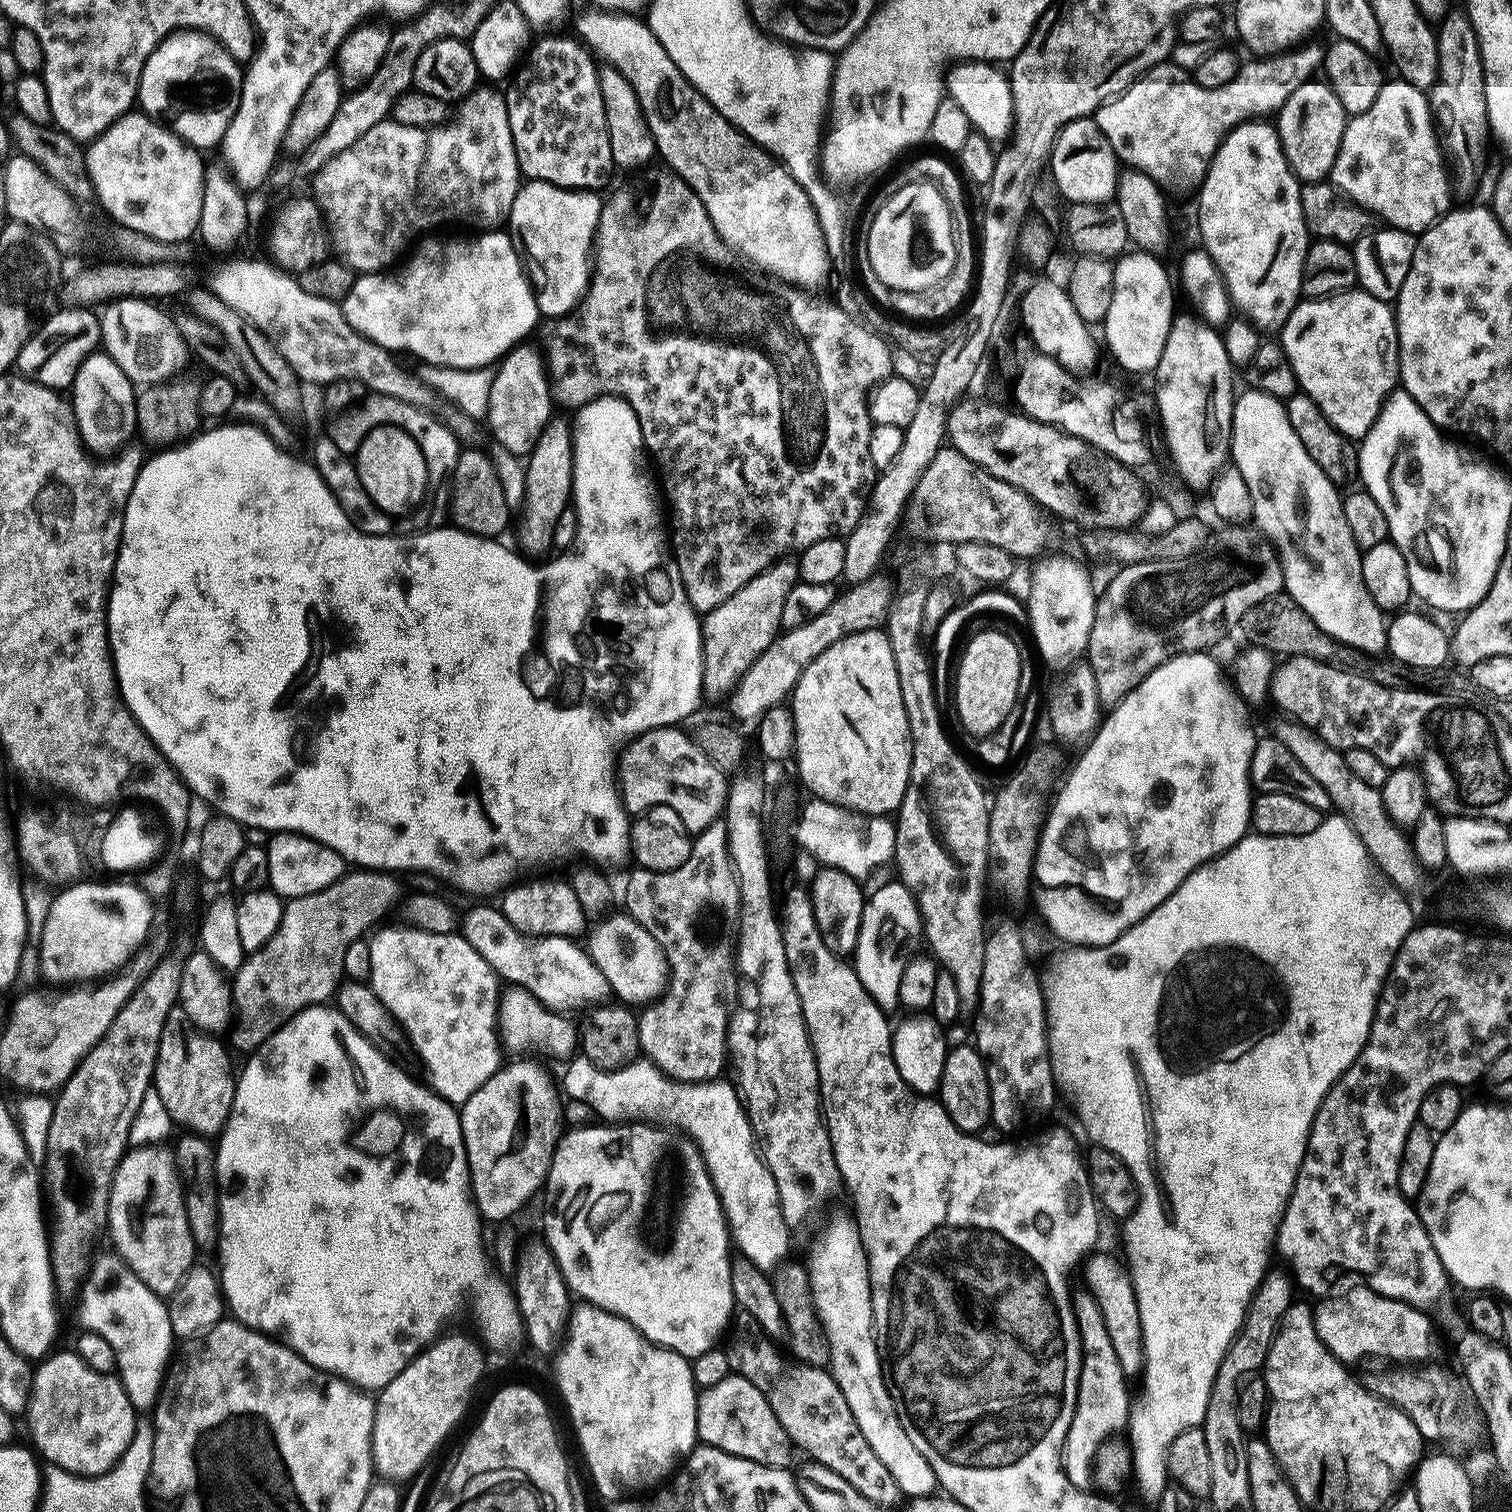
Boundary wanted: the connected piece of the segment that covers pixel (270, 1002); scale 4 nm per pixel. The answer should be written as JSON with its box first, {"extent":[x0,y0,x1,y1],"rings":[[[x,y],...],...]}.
{"extent":[227,871,400,1054],"rings":[[[352,871],[314,894],[288,900],[276,933],[259,951],[251,953],[243,966],[234,973],[233,980],[236,981],[231,981],[230,984],[234,1019],[230,1024],[232,1033],[228,1036],[229,1041],[227,1040],[233,1049],[236,1047],[238,1051],[244,1052],[243,1054],[251,1054],[262,1046],[262,1042],[266,1042],[266,1038],[273,1036],[286,1021],[297,1016],[302,1010],[327,1005],[335,997],[344,976],[344,955],[348,947],[365,934],[371,933],[381,923],[379,920],[399,902],[400,884],[392,877],[395,875],[391,871]]]}

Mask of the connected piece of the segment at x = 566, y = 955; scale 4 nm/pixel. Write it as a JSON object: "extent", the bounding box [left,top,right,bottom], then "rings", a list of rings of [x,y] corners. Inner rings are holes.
{"extent":[462,907,610,1013],"rings":[[[499,907],[476,908],[472,916],[463,917],[462,934],[474,934],[476,945],[501,981],[525,988],[541,1005],[556,1013],[571,1013],[571,1008],[590,1006],[607,999],[610,989],[606,974],[598,970],[591,956],[570,936],[537,936],[529,938],[510,924]]]}

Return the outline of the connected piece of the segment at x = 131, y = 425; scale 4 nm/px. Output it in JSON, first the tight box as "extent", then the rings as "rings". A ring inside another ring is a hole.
{"extent":[70,351,137,453],"rings":[[[107,351],[93,352],[82,362],[82,366],[78,366],[78,374],[70,389],[70,403],[72,413],[76,416],[76,428],[80,431],[81,441],[93,453],[108,452],[111,448],[119,449],[129,441],[127,439],[132,431],[133,434],[137,431],[137,395],[132,379]]]}

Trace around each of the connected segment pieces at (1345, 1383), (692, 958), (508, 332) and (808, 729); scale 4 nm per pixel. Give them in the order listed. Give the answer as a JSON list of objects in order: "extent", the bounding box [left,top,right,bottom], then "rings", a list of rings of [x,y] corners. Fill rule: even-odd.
[{"extent":[1262,1302,1426,1506],"rings":[[[1294,1302],[1288,1307],[1284,1317],[1280,1319],[1280,1327],[1276,1329],[1276,1337],[1272,1339],[1272,1345],[1270,1346],[1268,1357],[1262,1369],[1262,1379],[1265,1388],[1268,1389],[1266,1419],[1262,1425],[1262,1432],[1267,1439],[1270,1450],[1276,1455],[1276,1460],[1280,1464],[1280,1469],[1283,1470],[1285,1478],[1291,1482],[1292,1489],[1295,1490],[1296,1497],[1300,1499],[1301,1505],[1308,1506],[1308,1504],[1315,1502],[1316,1496],[1318,1500],[1318,1497],[1321,1495],[1320,1485],[1316,1483],[1316,1480],[1320,1480],[1320,1464],[1325,1457],[1330,1456],[1331,1445],[1335,1445],[1337,1449],[1343,1449],[1343,1452],[1347,1453],[1347,1464],[1350,1465],[1351,1474],[1356,1477],[1360,1483],[1385,1487],[1388,1487],[1387,1476],[1391,1476],[1395,1482],[1399,1481],[1403,1472],[1406,1471],[1407,1468],[1408,1471],[1415,1469],[1416,1465],[1420,1463],[1422,1457],[1425,1455],[1426,1449],[1424,1449],[1424,1447],[1426,1447],[1426,1441],[1424,1437],[1420,1435],[1416,1424],[1417,1421],[1413,1419],[1409,1413],[1402,1411],[1400,1408],[1396,1408],[1395,1405],[1389,1404],[1385,1400],[1381,1400],[1375,1394],[1365,1389],[1359,1379],[1349,1371],[1346,1365],[1320,1341],[1316,1333],[1316,1318],[1311,1307],[1307,1308],[1306,1305],[1300,1304],[1300,1302]]]},{"extent":[624,825,742,1084],"rings":[[[713,825],[705,828],[693,839],[690,858],[674,870],[647,872],[637,867],[635,871],[636,884],[628,884],[624,888],[627,915],[637,920],[658,942],[668,959],[670,973],[668,986],[662,995],[639,1013],[640,1052],[669,1080],[682,1084],[719,1081],[723,1077],[720,1075],[724,1072],[724,1064],[726,1068],[728,1021],[734,1012],[732,999],[736,996],[738,979],[738,929],[742,924],[741,886],[728,853],[727,830]]]},{"extent":[342,230,538,369],"rings":[[[484,230],[473,240],[424,240],[421,239],[415,245],[416,253],[403,261],[404,268],[397,267],[397,272],[389,271],[387,274],[364,274],[357,279],[355,286],[350,290],[350,294],[342,301],[344,317],[350,322],[350,326],[356,332],[360,332],[368,340],[373,340],[375,344],[380,344],[383,348],[391,350],[393,353],[413,352],[417,356],[416,360],[426,364],[438,364],[442,367],[461,369],[483,369],[485,366],[492,366],[501,358],[508,355],[517,344],[525,339],[524,336],[536,324],[538,309],[536,306],[536,296],[532,288],[528,285],[528,280],[524,277],[524,272],[520,269],[520,260],[516,257],[517,245],[513,237],[507,236],[504,230]]]},{"extent":[790,630,912,818],"rings":[[[869,630],[862,632],[851,632],[834,642],[833,645],[818,654],[800,676],[795,688],[790,695],[790,709],[793,722],[796,725],[795,751],[804,760],[806,772],[814,777],[806,786],[807,791],[818,800],[844,801],[846,804],[860,804],[857,813],[870,814],[872,818],[880,818],[885,814],[892,814],[899,809],[902,798],[908,789],[910,778],[910,766],[912,765],[912,738],[908,735],[908,719],[906,718],[906,706],[902,702],[902,686],[898,686],[898,670],[894,666],[894,654],[890,650],[888,633],[884,630]],[[844,779],[844,784],[849,782],[852,788],[836,788],[836,780]]]}]

